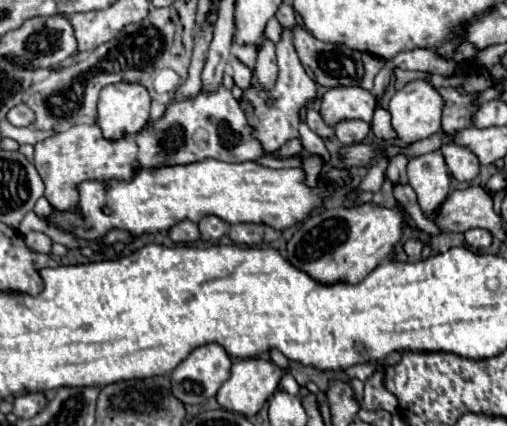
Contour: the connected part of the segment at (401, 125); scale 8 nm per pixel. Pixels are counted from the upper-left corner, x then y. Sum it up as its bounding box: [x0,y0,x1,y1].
[388,80,444,144]

